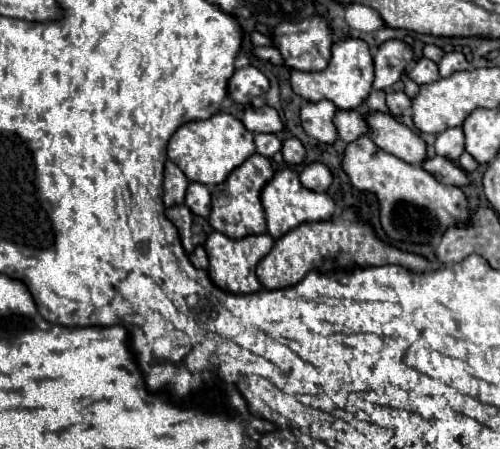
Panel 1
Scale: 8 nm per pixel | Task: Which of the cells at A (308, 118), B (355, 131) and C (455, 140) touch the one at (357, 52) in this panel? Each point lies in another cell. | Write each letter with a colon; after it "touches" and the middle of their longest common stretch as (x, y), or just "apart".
A: touches (321, 100)
B: touches (349, 110)
C: apart

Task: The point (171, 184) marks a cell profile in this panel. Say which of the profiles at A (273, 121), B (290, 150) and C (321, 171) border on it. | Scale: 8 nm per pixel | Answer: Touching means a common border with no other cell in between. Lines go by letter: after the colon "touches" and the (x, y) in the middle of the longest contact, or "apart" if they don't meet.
A: apart
B: apart
C: apart

